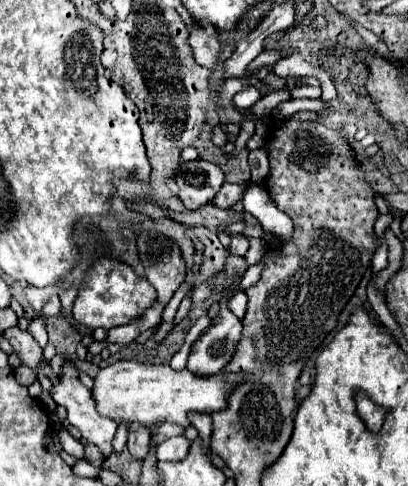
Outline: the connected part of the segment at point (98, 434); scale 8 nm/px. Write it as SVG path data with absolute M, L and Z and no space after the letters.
M67 355L63 357L63 371L59 373L59 383L53 385L53 389L51 389L51 397L55 399L57 405L63 405L63 407L67 409L67 419L69 419L69 423L71 423L75 429L81 431L83 439L89 441L89 443L95 443L95 445L101 449L101 453L103 453L105 457L109 457L109 455L111 455L111 441L113 441L113 435L115 435L115 431L117 431L117 425L115 425L115 421L105 419L105 417L101 417L101 415L97 413L97 409L95 409L95 399L91 397L91 391L79 381L79 371L77 371L77 367L73 365L73 361L71 361Z

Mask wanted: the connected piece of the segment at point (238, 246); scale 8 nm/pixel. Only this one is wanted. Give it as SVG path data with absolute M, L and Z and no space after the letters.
M233 235L231 237L231 253L233 255L245 255L247 253L247 249L249 249L249 239L247 237L243 237L243 235Z

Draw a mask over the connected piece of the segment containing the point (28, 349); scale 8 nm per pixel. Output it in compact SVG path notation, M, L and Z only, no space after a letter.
M11 327L11 329L5 331L5 337L13 345L15 353L21 357L21 363L27 365L35 373L35 377L39 377L39 365L43 361L43 349L31 337L31 333L23 331L19 327Z

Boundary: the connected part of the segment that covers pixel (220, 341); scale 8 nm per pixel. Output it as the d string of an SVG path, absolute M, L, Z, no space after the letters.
M230 298L219 301L219 315L191 345L187 369L201 377L217 375L233 357L235 345L241 339L241 321L229 309Z

